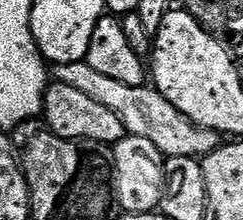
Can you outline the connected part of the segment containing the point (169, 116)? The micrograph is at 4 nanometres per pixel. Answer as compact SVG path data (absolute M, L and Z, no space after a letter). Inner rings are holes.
M85 61L56 66L53 75L58 82L73 85L73 89L81 89L81 93L101 101L105 109L113 109L113 113L121 117L126 134L145 137L145 141L153 141L153 145L157 145L157 149L164 157L189 157L190 159L205 157L221 145L218 131L199 127L193 121L189 121L189 117L182 115L161 92L155 90L154 86L124 85L113 77L105 77L97 73L97 69L93 69L93 65Z

